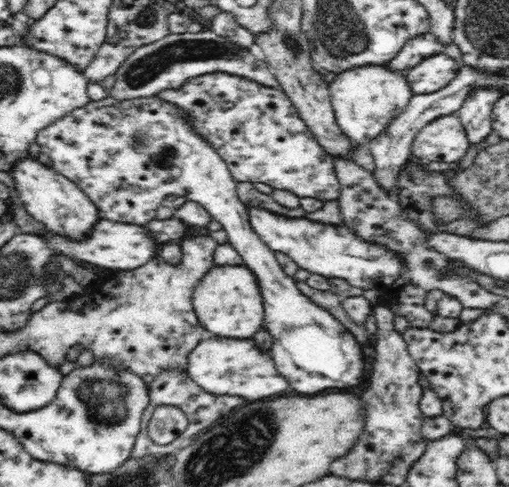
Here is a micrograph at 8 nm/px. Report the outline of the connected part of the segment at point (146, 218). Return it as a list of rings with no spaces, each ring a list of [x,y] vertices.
[[[108,95],[100,101],[90,100],[84,107],[76,108],[63,118],[42,129],[36,136],[40,151],[52,161],[51,168],[71,179],[92,200],[97,207],[99,219],[113,222],[146,225],[156,217],[156,209],[170,195],[199,203],[222,224],[229,243],[241,255],[245,266],[256,273],[258,285],[264,297],[264,329],[272,335],[272,359],[278,373],[298,393],[320,393],[326,389],[344,389],[360,383],[364,373],[364,359],[359,341],[336,316],[316,305],[304,295],[292,277],[288,277],[274,251],[268,247],[252,229],[248,221],[247,207],[239,198],[237,181],[228,169],[222,156],[212,144],[195,131],[192,122],[186,118],[184,109],[156,96],[120,101]]]

